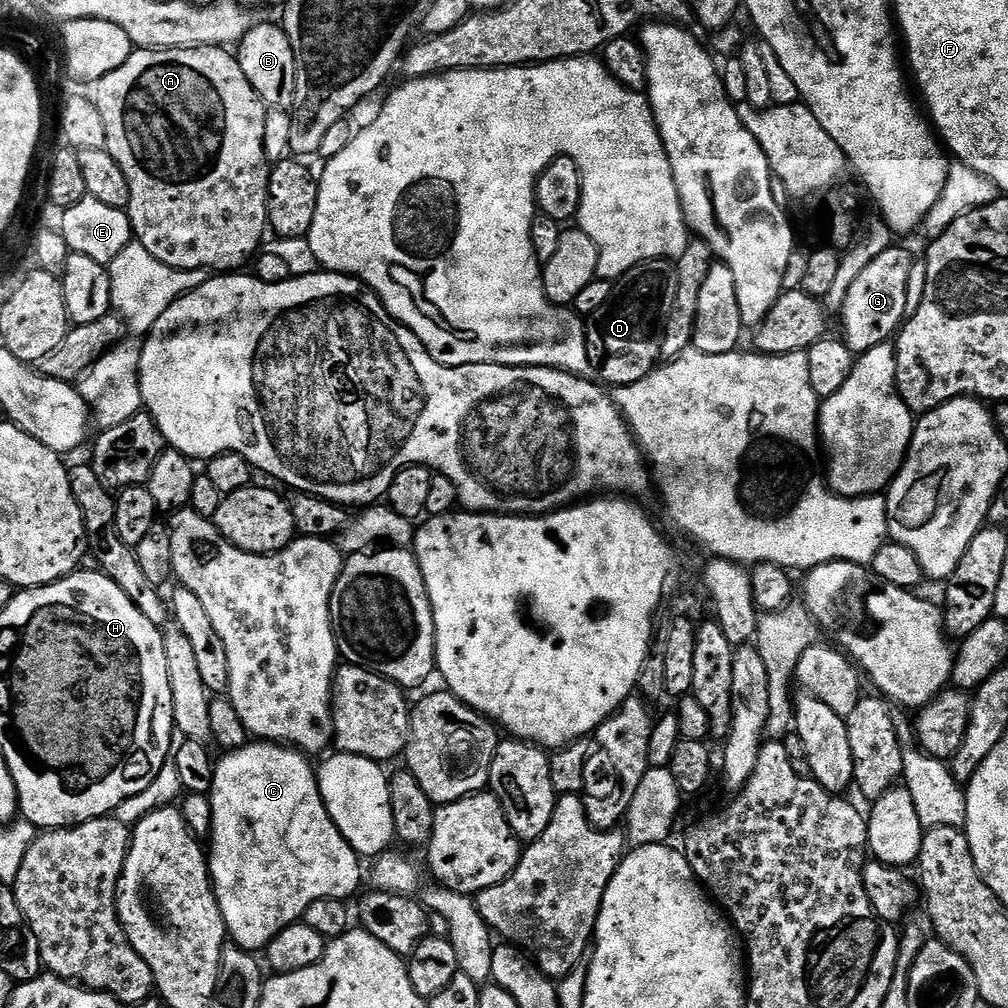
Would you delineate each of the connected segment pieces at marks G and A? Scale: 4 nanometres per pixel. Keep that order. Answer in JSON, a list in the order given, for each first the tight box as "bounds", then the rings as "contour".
[{"bounds":[838,246,912,354],"contour":[[[891,246],[870,261],[846,294],[846,302],[838,310],[844,327],[842,339],[853,354],[868,352],[874,346],[887,344],[897,335],[909,311],[908,279],[912,276],[912,256],[904,248]]]},{"bounds":[90,47,269,274],"contour":[[[223,47],[218,48],[142,48],[134,50],[124,65],[111,70],[94,85],[90,99],[98,106],[98,114],[102,114],[102,123],[106,125],[106,142],[104,147],[122,166],[122,174],[126,174],[126,182],[130,186],[130,202],[126,209],[130,218],[132,235],[135,243],[146,246],[158,262],[166,262],[166,266],[178,270],[198,270],[207,268],[216,274],[232,274],[244,263],[251,261],[261,251],[260,239],[268,226],[268,174],[269,165],[264,159],[264,130],[266,114],[269,109],[261,100],[254,86],[246,82],[246,74],[242,74],[242,66],[235,55]]]}]

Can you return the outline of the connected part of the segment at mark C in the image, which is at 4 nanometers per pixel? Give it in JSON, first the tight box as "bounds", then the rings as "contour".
{"bounds":[206,742,362,954],"contour":[[[249,742],[243,748],[233,748],[225,751],[223,755],[224,757],[221,760],[219,757],[215,761],[216,773],[214,774],[214,782],[210,793],[212,802],[212,834],[210,847],[206,852],[208,872],[212,875],[212,889],[216,895],[218,906],[222,910],[224,927],[231,943],[237,944],[240,948],[245,948],[247,952],[256,954],[259,953],[259,948],[260,951],[267,949],[273,938],[278,934],[282,934],[282,930],[286,930],[286,926],[303,921],[304,911],[306,906],[310,906],[310,902],[318,902],[318,898],[334,898],[335,900],[347,901],[349,899],[348,896],[354,895],[353,897],[355,897],[361,891],[360,864],[362,864],[362,860],[361,857],[357,856],[353,848],[348,845],[346,838],[342,838],[338,826],[334,826],[334,822],[326,810],[324,799],[320,793],[317,769],[314,764],[312,768],[311,762],[308,761],[311,759],[305,753],[298,752],[295,748],[283,744]]]}

